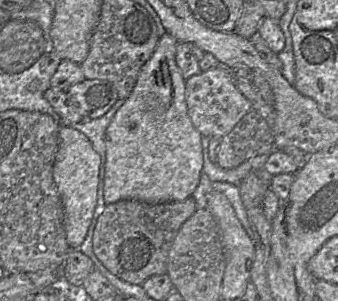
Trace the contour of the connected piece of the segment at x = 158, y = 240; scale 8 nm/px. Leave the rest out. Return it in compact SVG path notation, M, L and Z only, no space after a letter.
M193 196L181 202L148 204L126 199L107 204L93 234L93 252L120 279L142 285L151 276L167 272L168 253L182 225L195 213Z

